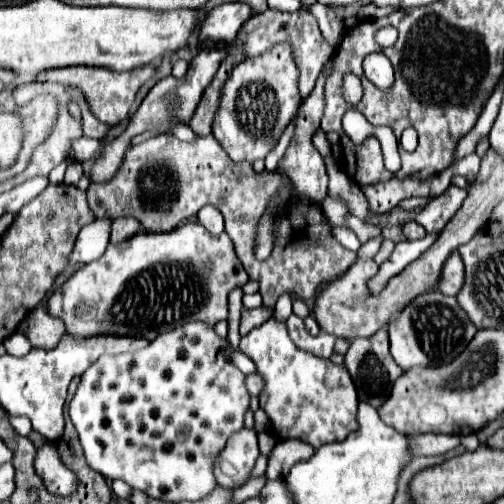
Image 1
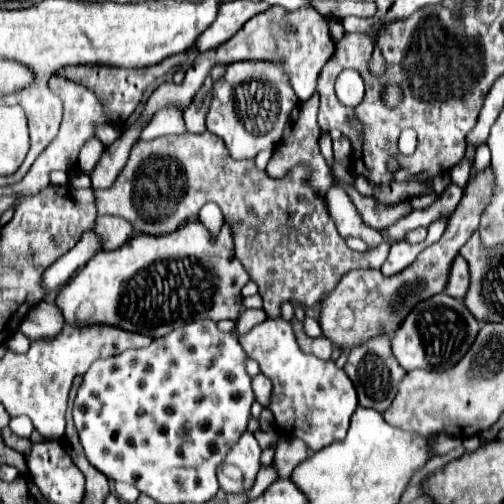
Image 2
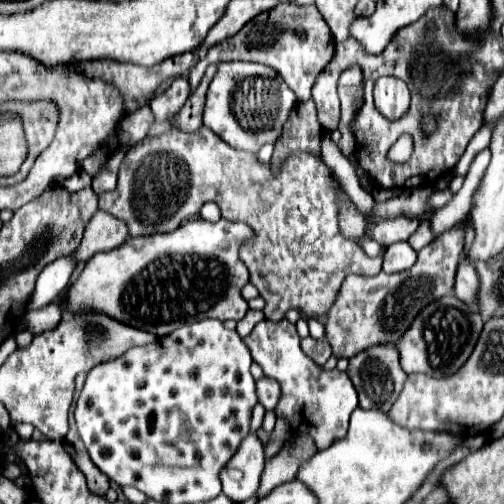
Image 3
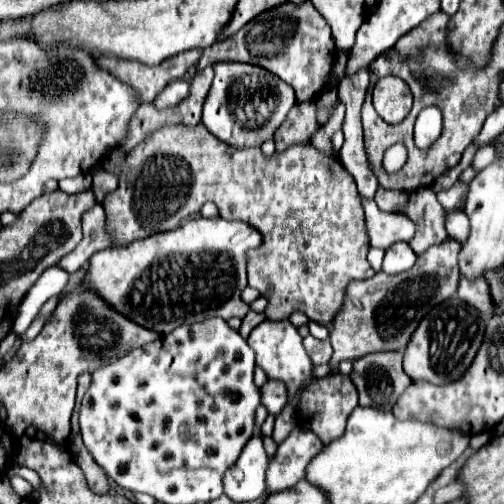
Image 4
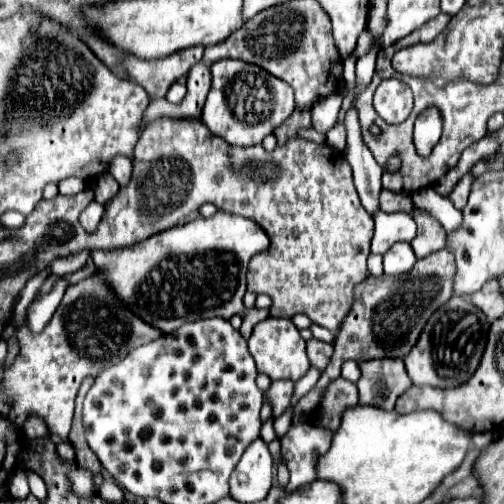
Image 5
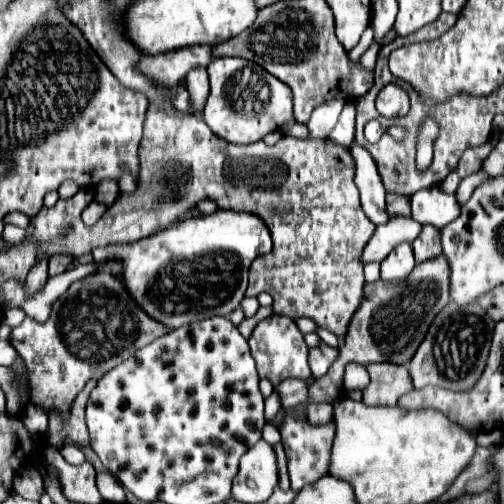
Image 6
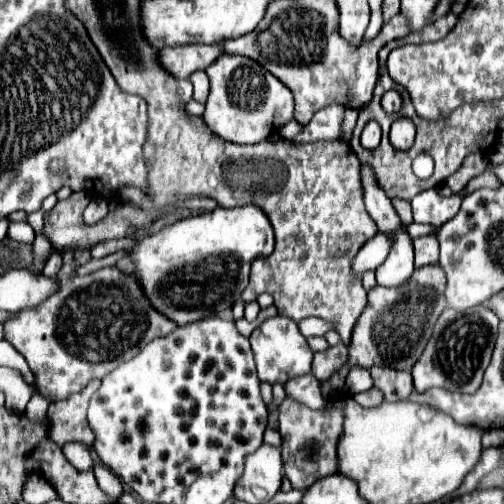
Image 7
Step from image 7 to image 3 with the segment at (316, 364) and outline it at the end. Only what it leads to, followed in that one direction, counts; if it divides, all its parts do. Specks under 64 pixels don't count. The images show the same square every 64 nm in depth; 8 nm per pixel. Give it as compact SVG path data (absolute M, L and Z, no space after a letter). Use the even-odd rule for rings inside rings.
M304 338L302 340L302 350L316 362L316 364L326 364L326 360L332 356L332 348L328 340L314 340L314 338Z

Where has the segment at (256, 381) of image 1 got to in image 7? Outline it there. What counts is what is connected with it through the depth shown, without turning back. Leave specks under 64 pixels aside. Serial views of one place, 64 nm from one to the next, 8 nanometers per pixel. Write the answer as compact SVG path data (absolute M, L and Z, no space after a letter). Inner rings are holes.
M306 374L306 376L288 380L284 384L284 390L286 390L288 398L292 398L316 412L326 410L326 402L320 396L320 382L314 378L314 374Z

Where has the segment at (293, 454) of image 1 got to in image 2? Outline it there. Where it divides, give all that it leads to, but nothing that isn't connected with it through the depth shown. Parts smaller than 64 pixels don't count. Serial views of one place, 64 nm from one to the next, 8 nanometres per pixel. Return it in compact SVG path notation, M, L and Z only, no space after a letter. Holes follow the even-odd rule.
M282 436L274 450L276 468L280 468L280 478L290 478L294 466L298 466L302 460L308 458L308 446L294 436Z

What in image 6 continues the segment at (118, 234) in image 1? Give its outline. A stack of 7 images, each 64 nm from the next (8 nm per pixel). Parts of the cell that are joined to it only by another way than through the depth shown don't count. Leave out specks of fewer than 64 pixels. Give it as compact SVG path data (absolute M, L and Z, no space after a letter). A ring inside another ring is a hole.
M92 202L92 204L82 212L82 220L84 220L84 224L92 226L92 224L96 224L96 222L100 220L100 216L102 216L104 212L106 212L106 206L104 206L104 204Z

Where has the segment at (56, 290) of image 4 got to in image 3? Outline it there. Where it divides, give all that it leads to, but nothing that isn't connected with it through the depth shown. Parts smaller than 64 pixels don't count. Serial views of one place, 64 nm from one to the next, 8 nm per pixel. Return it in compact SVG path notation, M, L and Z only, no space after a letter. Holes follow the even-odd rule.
M70 254L68 258L64 256L60 260L54 260L52 264L48 264L42 270L42 274L38 276L36 292L32 294L28 310L42 308L42 306L50 304L52 300L56 300L68 288L70 276L72 276L72 272L74 272L76 266L78 266L78 262L76 262L74 254Z

